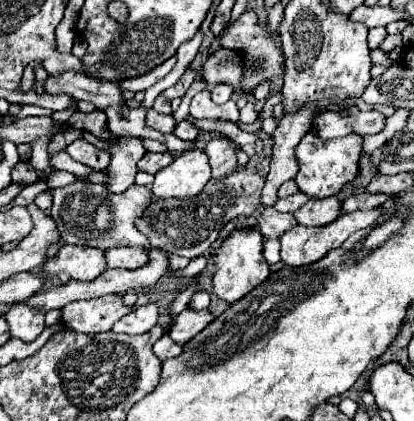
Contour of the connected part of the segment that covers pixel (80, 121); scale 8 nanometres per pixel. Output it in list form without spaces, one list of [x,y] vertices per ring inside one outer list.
[[[75,111],[69,117],[69,127],[71,129],[81,129],[81,131],[89,131],[91,135],[95,135],[97,139],[103,139],[107,143],[111,143],[115,137],[111,131],[107,131],[107,117],[103,111],[93,111],[93,113],[81,113]]]

